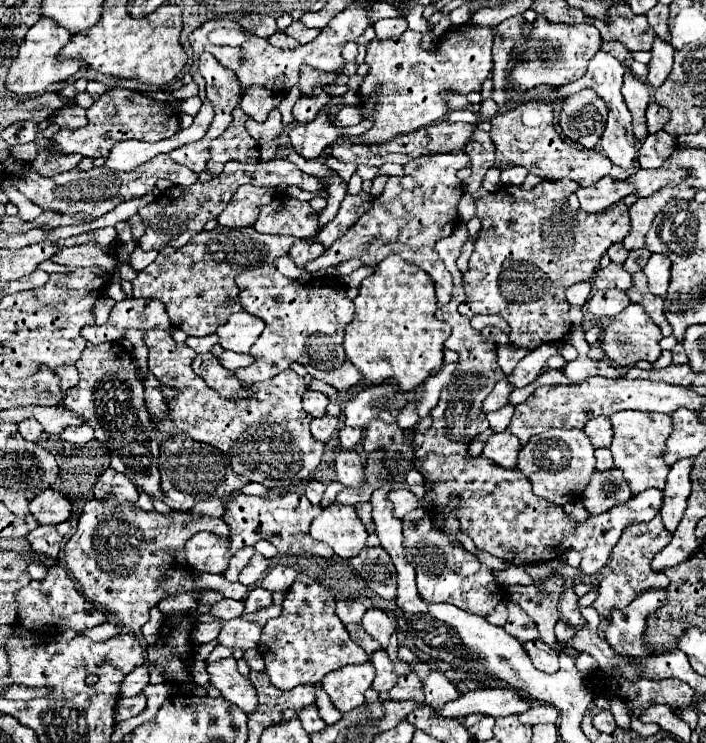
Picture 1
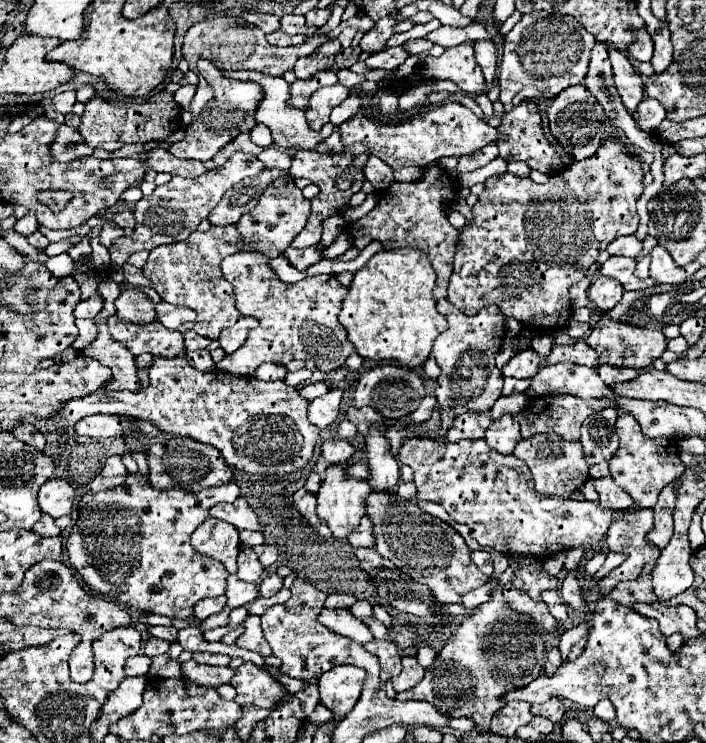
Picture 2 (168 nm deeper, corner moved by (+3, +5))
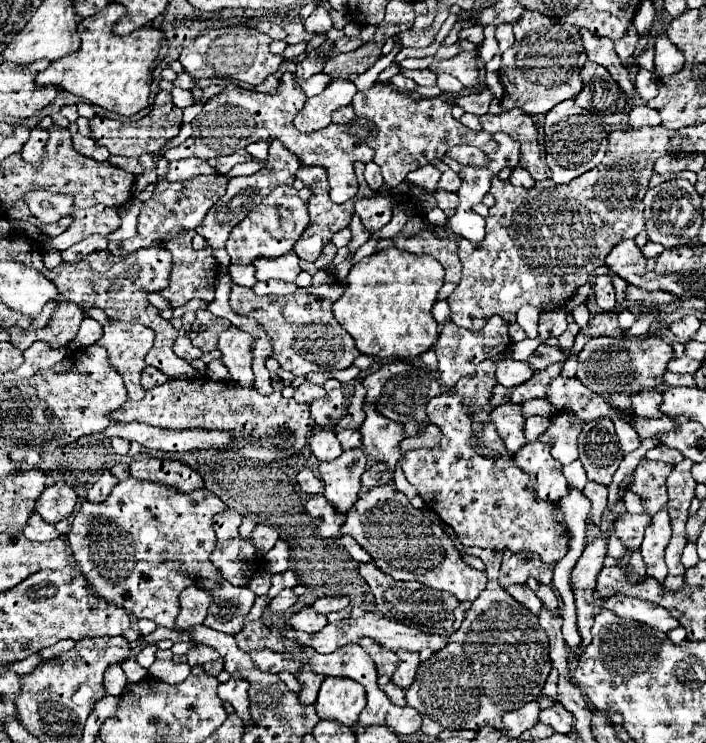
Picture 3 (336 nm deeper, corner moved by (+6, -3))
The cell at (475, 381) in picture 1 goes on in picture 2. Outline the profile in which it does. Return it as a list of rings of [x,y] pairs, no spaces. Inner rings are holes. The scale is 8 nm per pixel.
[[[437,300],[437,310],[447,318],[449,328],[445,334],[437,336],[433,344],[433,356],[441,368],[435,386],[435,398],[441,406],[441,430],[435,440],[443,442],[447,428],[451,426],[453,418],[463,412],[487,412],[495,400],[501,396],[503,376],[495,368],[495,354],[499,352],[503,338],[505,338],[505,316],[497,306],[483,308],[477,316],[467,316],[459,312],[449,300]]]

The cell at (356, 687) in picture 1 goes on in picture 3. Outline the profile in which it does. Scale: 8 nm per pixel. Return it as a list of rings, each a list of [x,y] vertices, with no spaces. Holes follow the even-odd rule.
[[[326,678],[322,682],[320,692],[318,692],[318,700],[316,700],[316,712],[322,720],[336,720],[344,726],[352,726],[358,720],[364,706],[366,706],[366,696],[364,696],[362,684],[348,680],[348,678]]]

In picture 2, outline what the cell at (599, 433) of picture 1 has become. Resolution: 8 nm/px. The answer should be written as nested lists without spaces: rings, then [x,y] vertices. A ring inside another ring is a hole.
[[[605,408],[589,416],[589,420],[585,420],[585,424],[581,426],[581,446],[589,466],[601,460],[611,460],[615,456],[619,448],[615,430],[617,414],[619,412],[615,408]]]

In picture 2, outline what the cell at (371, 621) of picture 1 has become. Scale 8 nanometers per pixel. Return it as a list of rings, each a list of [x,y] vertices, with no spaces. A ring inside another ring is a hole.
[[[355,602],[353,606],[351,606],[351,612],[357,616],[357,618],[371,618],[373,616],[373,604],[369,604],[369,602]]]

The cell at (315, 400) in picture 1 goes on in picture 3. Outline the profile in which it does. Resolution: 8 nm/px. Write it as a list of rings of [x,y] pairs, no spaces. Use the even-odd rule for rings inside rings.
[[[304,382],[302,386],[296,388],[296,394],[294,394],[294,400],[296,402],[302,402],[302,404],[312,404],[314,400],[326,396],[326,390],[322,386],[316,386],[312,382]]]

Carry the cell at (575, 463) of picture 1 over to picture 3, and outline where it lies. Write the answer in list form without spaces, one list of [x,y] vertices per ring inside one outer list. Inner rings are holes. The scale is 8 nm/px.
[[[528,442],[514,454],[514,464],[522,468],[532,484],[536,486],[536,494],[540,500],[558,502],[568,496],[568,480],[562,474],[562,464],[552,458],[550,444],[544,442]]]

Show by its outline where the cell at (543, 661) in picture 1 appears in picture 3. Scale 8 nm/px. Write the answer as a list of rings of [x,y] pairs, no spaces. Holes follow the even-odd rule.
[[[552,668],[550,676],[548,676],[546,684],[544,684],[544,690],[542,690],[542,694],[550,696],[550,698],[554,698],[554,696],[558,694],[558,688],[556,688],[556,682],[558,682],[558,670],[556,670],[556,668]]]

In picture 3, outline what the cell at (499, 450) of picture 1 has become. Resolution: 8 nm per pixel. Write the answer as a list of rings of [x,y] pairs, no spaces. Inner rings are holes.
[[[504,404],[504,406],[494,408],[490,414],[490,420],[496,426],[498,436],[502,438],[502,442],[510,454],[516,454],[526,444],[524,418],[520,414],[518,404]]]

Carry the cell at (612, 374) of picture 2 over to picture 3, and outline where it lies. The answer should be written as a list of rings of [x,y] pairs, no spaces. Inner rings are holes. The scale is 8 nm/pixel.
[[[646,388],[638,394],[630,396],[632,400],[632,410],[638,412],[638,416],[660,416],[662,412],[658,410],[660,406],[660,390]]]

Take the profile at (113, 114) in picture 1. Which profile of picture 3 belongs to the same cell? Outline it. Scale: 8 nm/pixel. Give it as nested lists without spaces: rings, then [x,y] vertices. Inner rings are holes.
[[[160,90],[154,98],[152,110],[140,120],[112,120],[104,116],[94,116],[90,120],[90,130],[96,146],[104,146],[112,156],[140,156],[146,152],[158,152],[170,138],[178,134],[182,126],[182,110],[174,106],[172,94]]]

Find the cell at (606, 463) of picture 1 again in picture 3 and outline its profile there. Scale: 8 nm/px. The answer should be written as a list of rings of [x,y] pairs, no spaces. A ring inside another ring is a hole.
[[[588,482],[586,488],[584,488],[584,494],[592,500],[592,510],[590,510],[590,516],[594,520],[594,524],[598,526],[600,524],[600,518],[602,518],[602,512],[606,508],[606,498],[608,498],[608,488],[602,486],[602,484],[596,484],[596,482]]]

